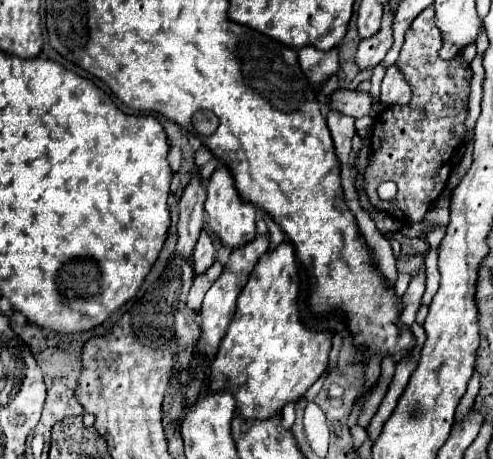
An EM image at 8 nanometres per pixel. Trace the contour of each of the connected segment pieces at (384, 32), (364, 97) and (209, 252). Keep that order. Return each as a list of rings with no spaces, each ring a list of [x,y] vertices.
[[[385,8],[381,32],[375,34],[373,38],[361,40],[361,44],[357,48],[357,54],[355,54],[357,68],[359,70],[375,68],[385,58],[385,54],[389,52],[391,46],[393,46],[393,10]]]
[[[337,90],[331,96],[329,106],[351,118],[361,118],[361,116],[373,116],[373,102],[375,102],[375,98],[369,92]]]
[[[201,234],[199,240],[197,240],[197,246],[195,246],[195,252],[193,252],[193,258],[191,258],[191,264],[193,264],[193,270],[195,270],[195,276],[203,274],[205,270],[209,270],[209,266],[213,264],[213,256],[215,256],[215,248],[213,248],[213,238],[209,234]]]

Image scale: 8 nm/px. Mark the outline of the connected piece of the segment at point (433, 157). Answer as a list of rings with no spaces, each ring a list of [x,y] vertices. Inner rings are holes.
[[[429,6],[413,20],[397,60],[397,66],[413,88],[411,102],[385,108],[375,118],[369,138],[373,152],[373,160],[365,170],[369,202],[401,222],[421,222],[431,204],[441,196],[453,170],[453,154],[459,150],[465,136],[467,98],[473,72],[463,64],[461,56],[453,60],[439,58],[443,40],[433,16],[435,10]],[[387,180],[397,184],[395,200],[381,200],[377,196],[377,186]]]

